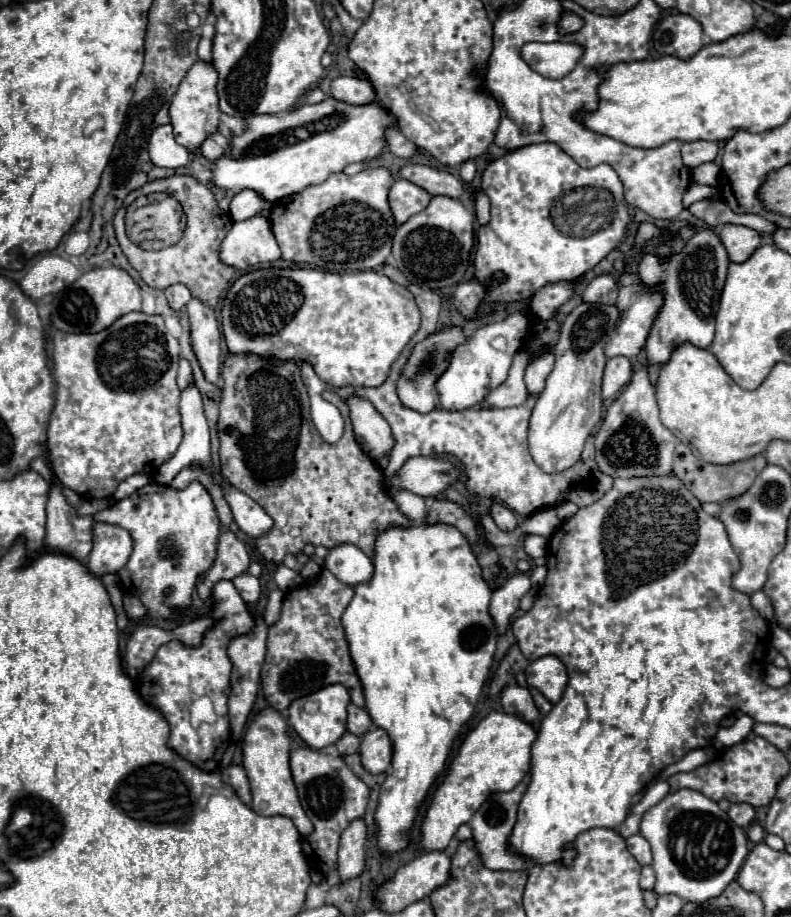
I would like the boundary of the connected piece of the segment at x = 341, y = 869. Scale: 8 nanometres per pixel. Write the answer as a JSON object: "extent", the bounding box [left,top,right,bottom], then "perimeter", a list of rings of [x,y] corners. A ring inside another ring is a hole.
{"extent":[338,820,366,880],"perimeter":[[[354,820],[340,838],[338,850],[338,874],[340,880],[352,880],[360,876],[364,870],[364,842],[366,842],[366,826],[364,820]]]}

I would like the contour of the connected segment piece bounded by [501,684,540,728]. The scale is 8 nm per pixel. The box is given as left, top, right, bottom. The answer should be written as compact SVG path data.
M518 684L506 686L502 690L501 704L508 714L518 714L520 718L528 720L534 728L540 726L540 720L538 720L540 716L538 716L538 710L534 706L534 700L528 688L522 688Z

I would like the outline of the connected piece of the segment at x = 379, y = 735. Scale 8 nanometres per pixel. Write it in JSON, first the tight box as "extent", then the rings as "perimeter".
{"extent":[360,728,392,774],"perimeter":[[[372,728],[370,732],[366,732],[366,736],[362,736],[360,756],[366,772],[370,774],[388,772],[392,760],[392,742],[388,734],[382,728]]]}

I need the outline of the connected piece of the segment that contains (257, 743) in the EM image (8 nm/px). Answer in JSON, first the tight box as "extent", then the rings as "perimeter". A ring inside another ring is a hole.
{"extent":[242,708,312,836],"perimeter":[[[272,708],[262,710],[250,724],[248,732],[244,734],[244,742],[242,742],[242,750],[244,750],[244,768],[250,780],[250,788],[252,788],[252,810],[260,816],[286,816],[294,822],[294,826],[298,828],[298,832],[302,836],[312,832],[312,822],[308,820],[308,816],[304,814],[302,806],[294,782],[292,782],[292,774],[290,774],[290,740],[286,734],[288,726],[286,720],[280,716],[280,712],[274,712]]]}

